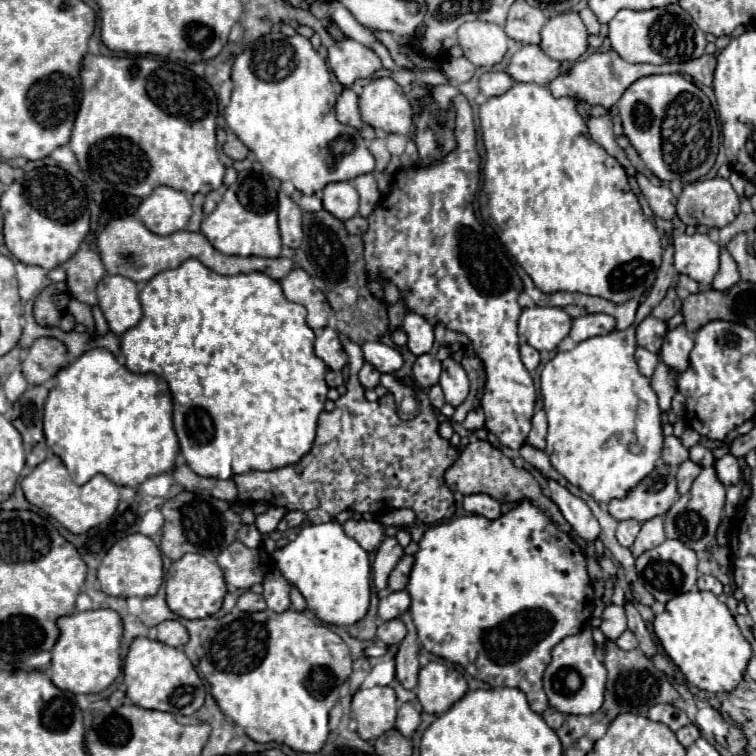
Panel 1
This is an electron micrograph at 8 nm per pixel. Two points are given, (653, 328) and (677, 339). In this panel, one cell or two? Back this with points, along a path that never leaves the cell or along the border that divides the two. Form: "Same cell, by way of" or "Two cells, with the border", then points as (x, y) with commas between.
Two cells, with the border (659, 354), (662, 349), (664, 336), (667, 336), (667, 333), (670, 329)

